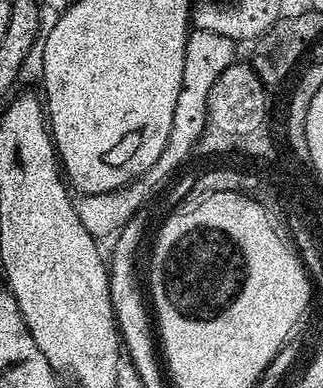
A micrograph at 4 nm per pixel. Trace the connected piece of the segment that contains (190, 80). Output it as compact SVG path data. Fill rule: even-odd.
M191 30L186 41L184 53L184 77L180 81L180 93L176 97L176 109L172 109L172 129L168 133L168 141L164 145L164 153L142 174L142 178L118 187L114 191L106 191L97 196L94 207L94 219L85 220L88 233L94 239L94 244L103 257L110 257L117 239L128 221L138 210L147 206L146 198L189 157L199 146L205 131L206 114L208 113L208 95L212 93L212 85L216 79L236 62L234 56L236 43L233 39L221 36L220 33Z

